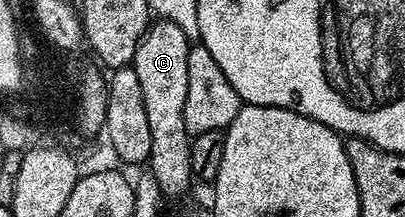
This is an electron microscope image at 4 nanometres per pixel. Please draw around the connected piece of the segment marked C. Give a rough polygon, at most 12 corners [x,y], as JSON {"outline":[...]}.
{"outline":[[156,19],[140,40],[150,175],[161,194],[193,184],[184,126],[190,38]]}

